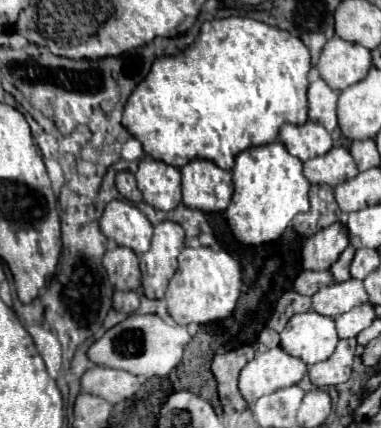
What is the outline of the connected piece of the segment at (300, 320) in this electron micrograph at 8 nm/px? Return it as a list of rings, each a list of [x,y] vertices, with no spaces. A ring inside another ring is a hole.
[[[304,312],[288,320],[280,334],[280,348],[310,366],[330,358],[338,340],[332,318],[318,312]]]

